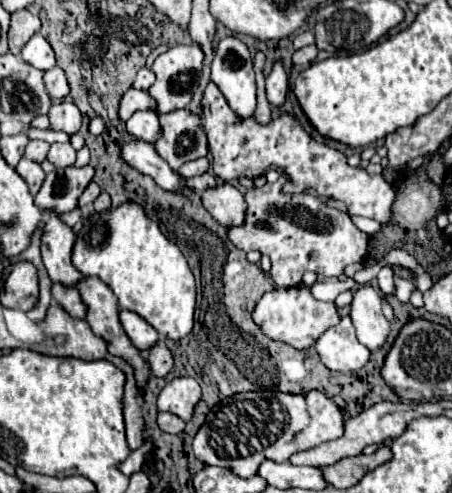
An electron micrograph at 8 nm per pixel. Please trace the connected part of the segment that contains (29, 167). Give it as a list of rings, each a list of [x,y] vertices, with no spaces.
[[[22,158],[22,160],[20,160],[20,164],[16,166],[16,172],[26,180],[26,184],[30,186],[30,194],[32,194],[32,196],[40,190],[42,182],[44,182],[44,178],[46,178],[46,174],[44,174],[44,170],[40,168],[40,164],[38,164],[38,162],[32,162],[32,160],[28,160],[28,158]]]

